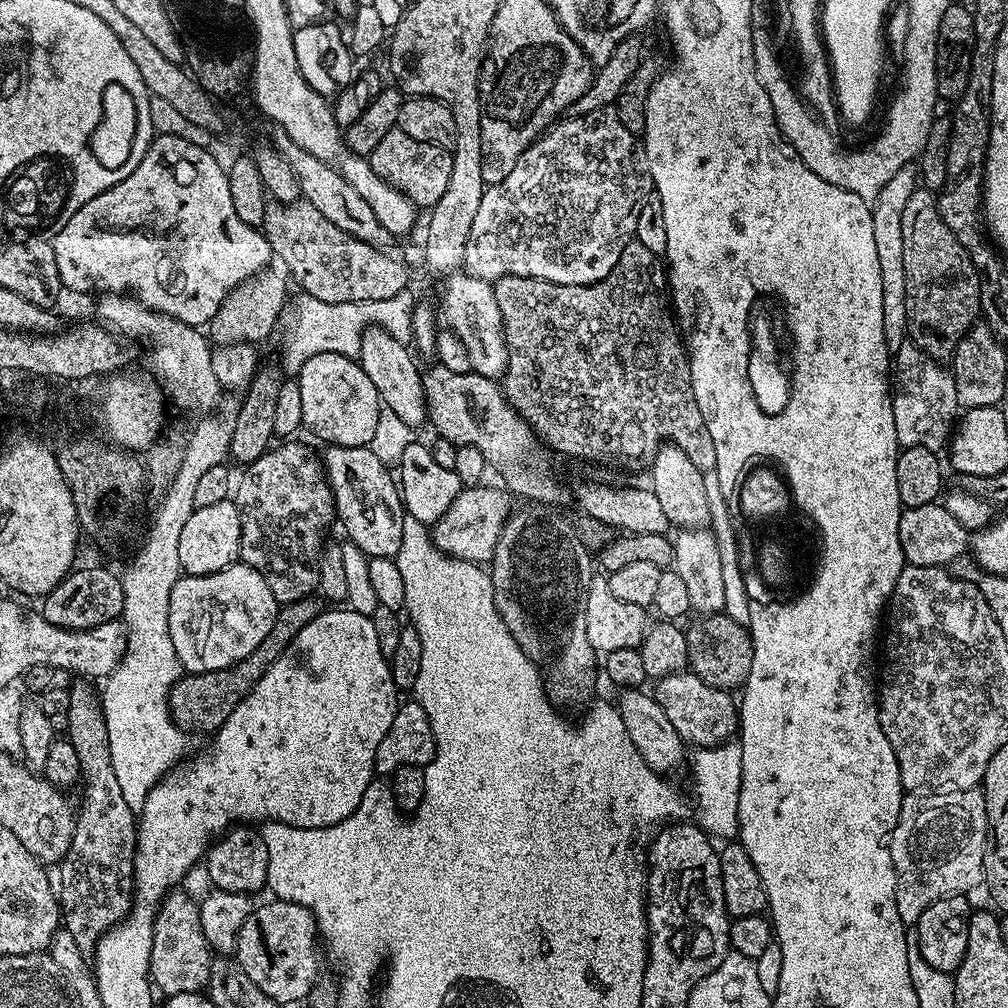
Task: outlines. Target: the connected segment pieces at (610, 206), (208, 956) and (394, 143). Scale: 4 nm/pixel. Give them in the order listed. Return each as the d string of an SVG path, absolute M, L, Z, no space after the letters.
M612 106L596 109L585 116L573 116L564 119L561 119L551 130L545 131L540 139L527 148L522 154L522 158L518 158L518 166L514 166L514 170L510 170L510 174L506 174L506 178L501 184L490 184L485 187L482 202L478 205L478 215L474 218L474 222L470 226L470 234L466 238L462 268L467 275L489 282L501 280L503 276L525 276L526 278L549 280L555 284L591 286L594 282L606 278L610 274L610 270L614 270L622 250L634 239L638 226L638 214L642 211L642 202L646 202L646 194L654 191L650 162L644 152L641 137L637 133L631 132L620 121L615 107Z
M180 891L169 892L156 911L153 946L150 950L148 974L153 985L159 991L160 988L164 991L165 997L187 992L203 993L208 987L210 966L214 959L214 953L202 934L199 903Z
M392 128L366 159L382 182L394 186L394 190L398 190L420 210L431 210L450 183L451 151L430 142L418 142L418 138L410 138L410 134L401 128Z

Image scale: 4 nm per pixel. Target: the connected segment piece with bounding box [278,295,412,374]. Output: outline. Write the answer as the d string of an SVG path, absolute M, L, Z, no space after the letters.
M301 295L296 304L296 317L284 336L284 345L280 350L282 356L278 359L279 367L285 373L299 373L300 367L314 355L340 354L348 357L359 357L362 338L366 328L379 326L384 328L392 337L404 342L404 332L412 332L408 327L408 308L404 304L370 302L355 304L354 302L318 302L318 298Z

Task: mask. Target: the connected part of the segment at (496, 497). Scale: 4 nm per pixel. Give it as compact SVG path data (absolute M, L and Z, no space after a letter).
M464 486L450 508L430 528L432 542L441 552L456 560L471 560L473 564L481 566L491 561L498 546L498 538L510 515L509 493L503 487L484 487Z

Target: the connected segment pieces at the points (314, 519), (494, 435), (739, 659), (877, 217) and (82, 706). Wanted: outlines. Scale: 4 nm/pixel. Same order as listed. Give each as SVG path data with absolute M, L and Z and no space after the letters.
M280 442L264 452L241 471L244 472L241 476L239 473L234 484L234 499L242 526L240 560L266 578L270 594L274 594L277 604L281 606L309 599L319 589L320 554L326 547L324 535L336 520L336 503L321 457L315 456L304 444L292 443L296 442Z
M436 362L429 372L423 373L423 383L427 423L436 427L435 435L439 439L482 450L482 458L486 458L488 468L505 480L503 483L509 493L518 492L542 506L555 505L560 496L560 484L551 472L549 449L514 410L514 406L510 406L503 387L496 380L479 376L474 371L454 374L454 370L446 370L446 366Z
M714 612L696 618L685 631L689 651L687 667L702 682L715 688L743 689L752 665L752 633L741 621L725 614Z
M909 166L898 170L886 186L874 197L871 205L872 225L874 226L874 247L878 249L878 266L882 270L882 330L886 334L889 353L896 353L906 343L908 319L906 318L906 278L902 266L902 214L910 194L918 187L918 172Z
M76 678L70 684L70 718L66 729L66 739L78 750L84 801L78 804L76 829L64 859L59 861L60 884L58 880L58 899L62 927L74 938L78 950L86 954L95 953L98 942L115 924L124 923L132 910L132 893L136 887L134 862L136 861L136 826L137 813L126 802L122 789L118 786L118 774L110 762L110 738L104 721L101 697L91 688L89 681Z

